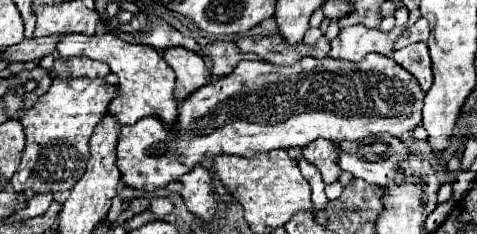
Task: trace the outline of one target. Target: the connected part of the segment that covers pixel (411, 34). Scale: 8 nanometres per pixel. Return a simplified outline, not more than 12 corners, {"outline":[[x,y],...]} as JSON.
{"outline":[[427,19],[409,25],[397,39],[395,49],[415,41],[427,41]]}

